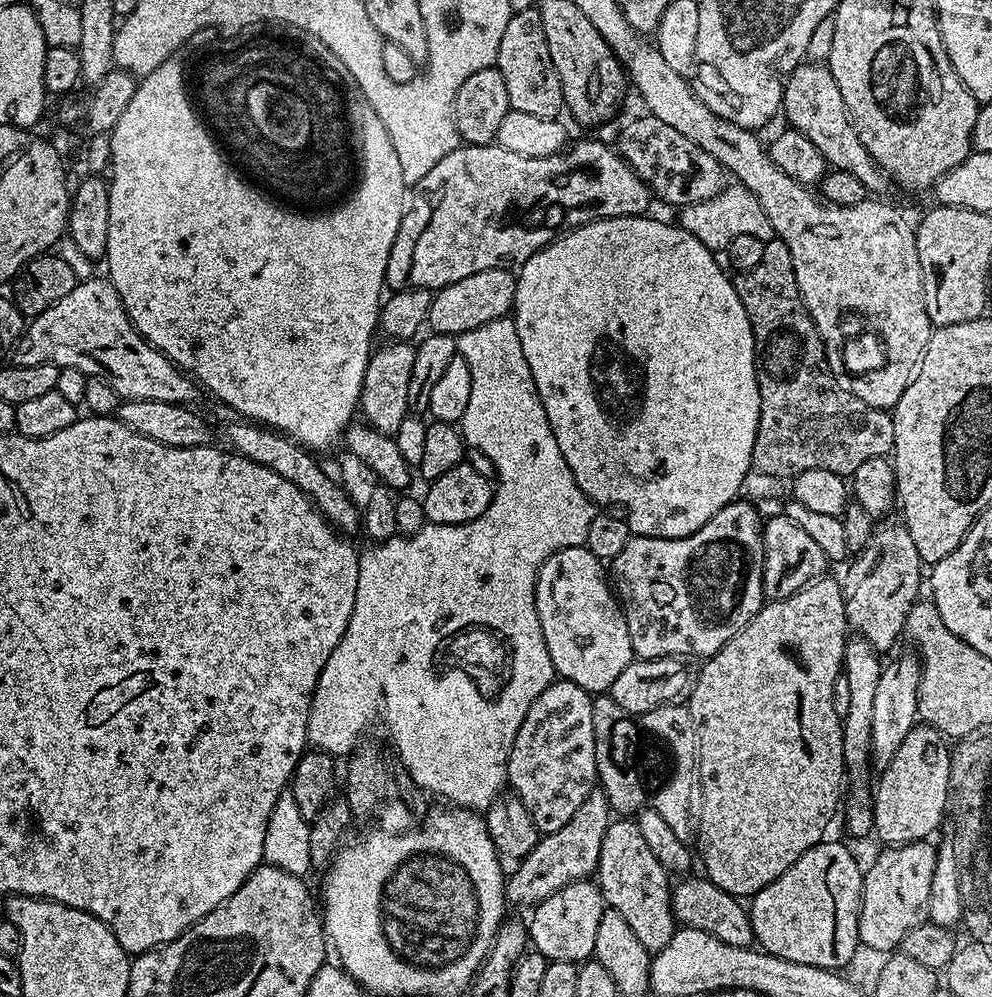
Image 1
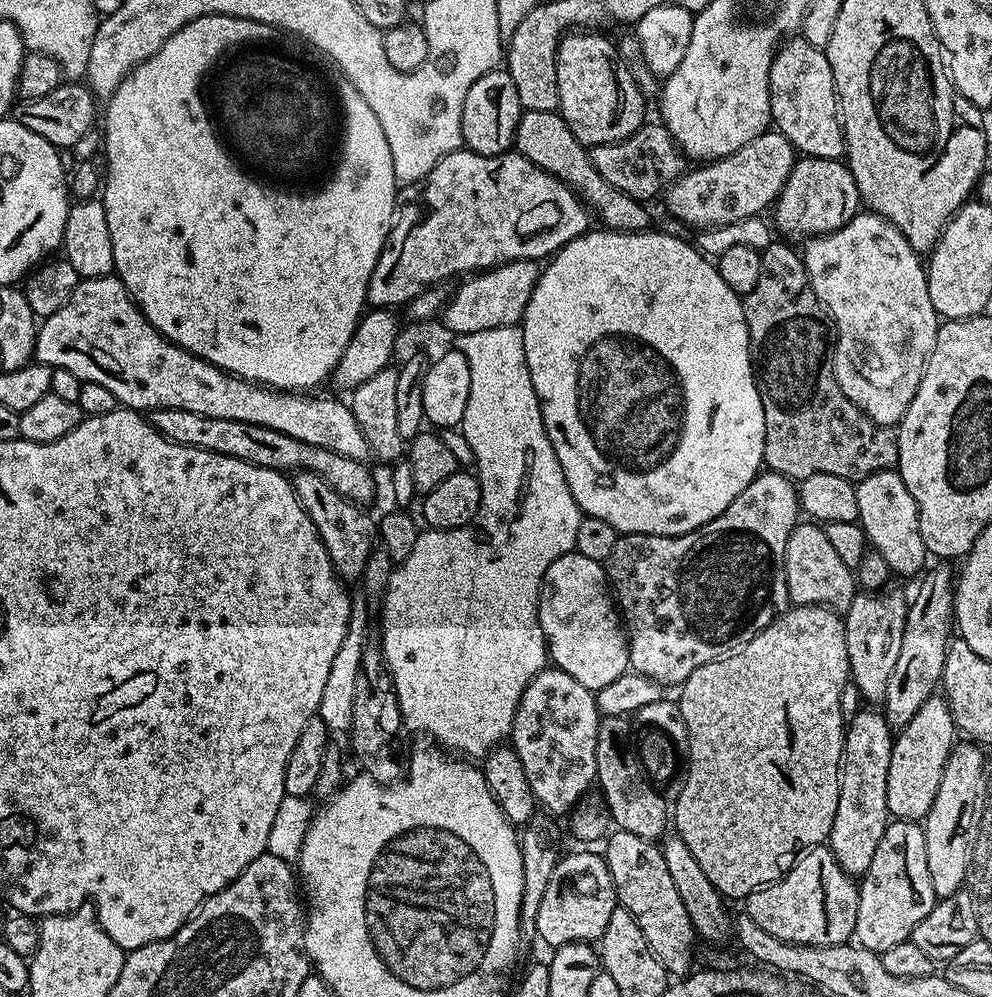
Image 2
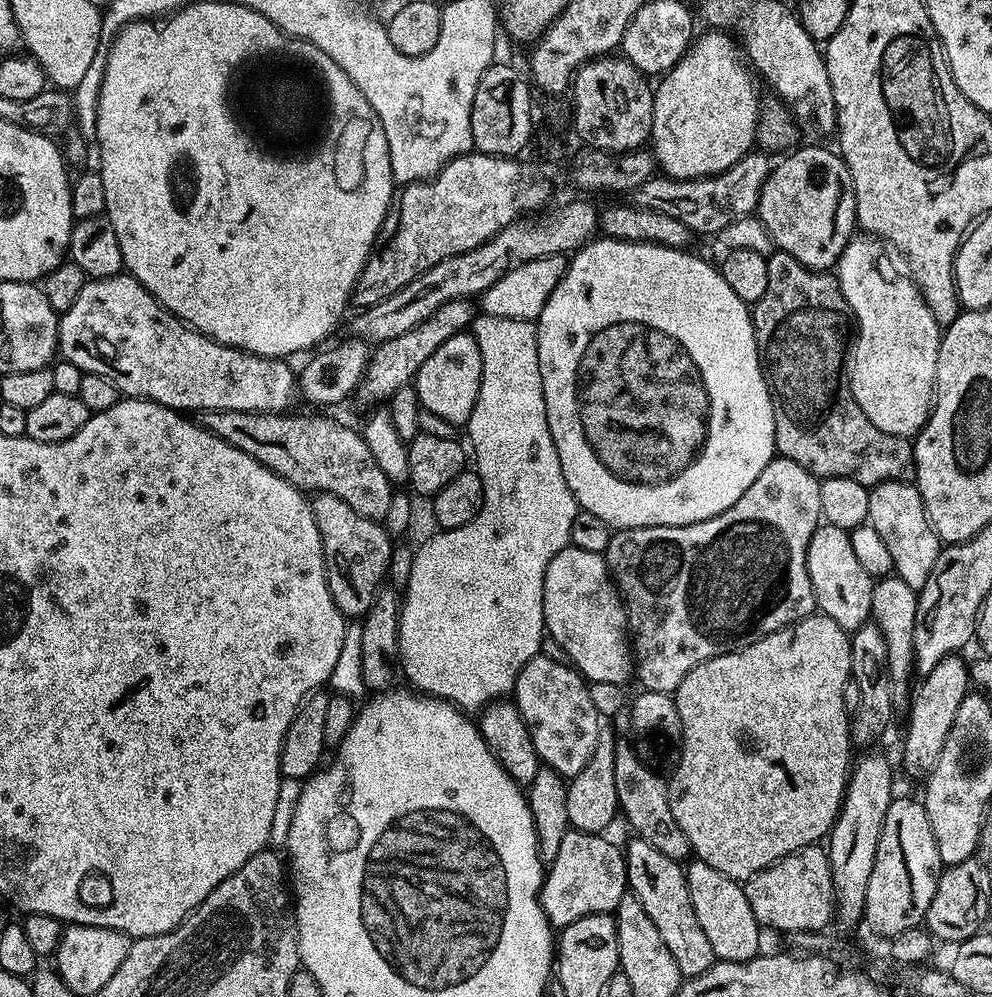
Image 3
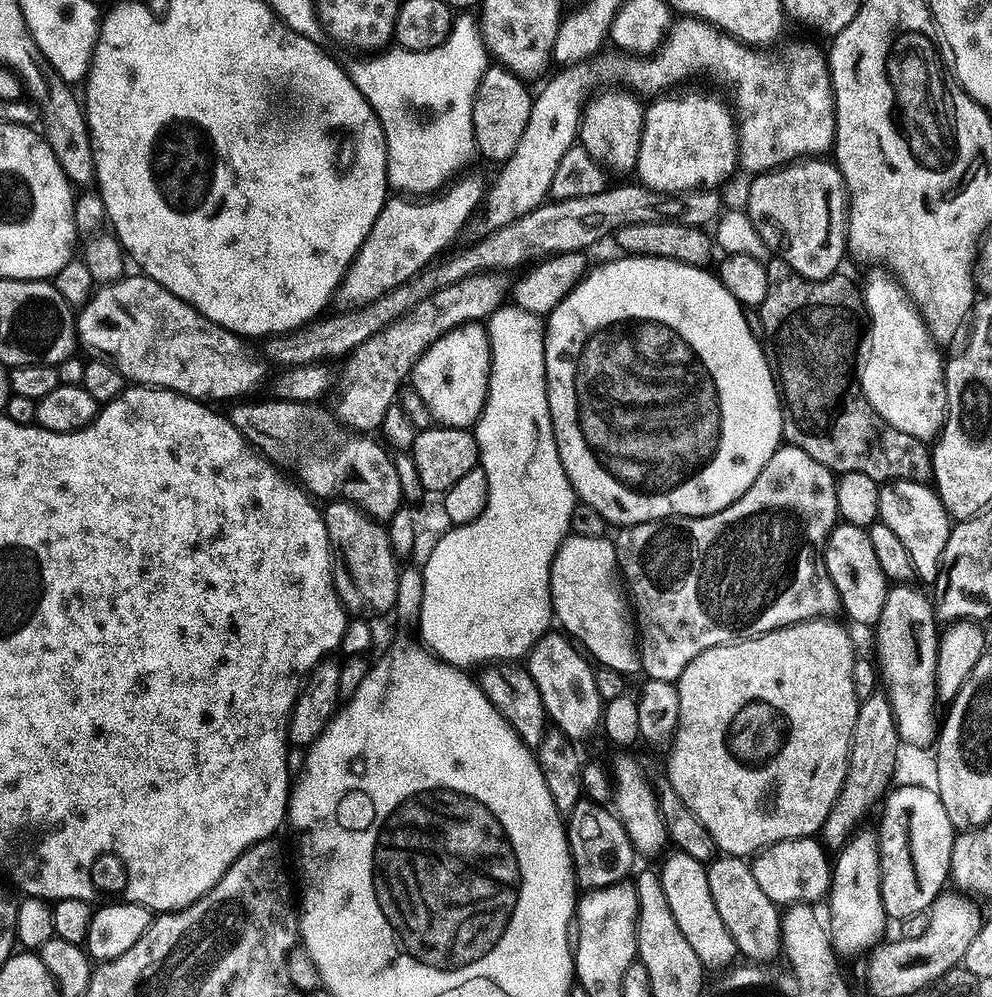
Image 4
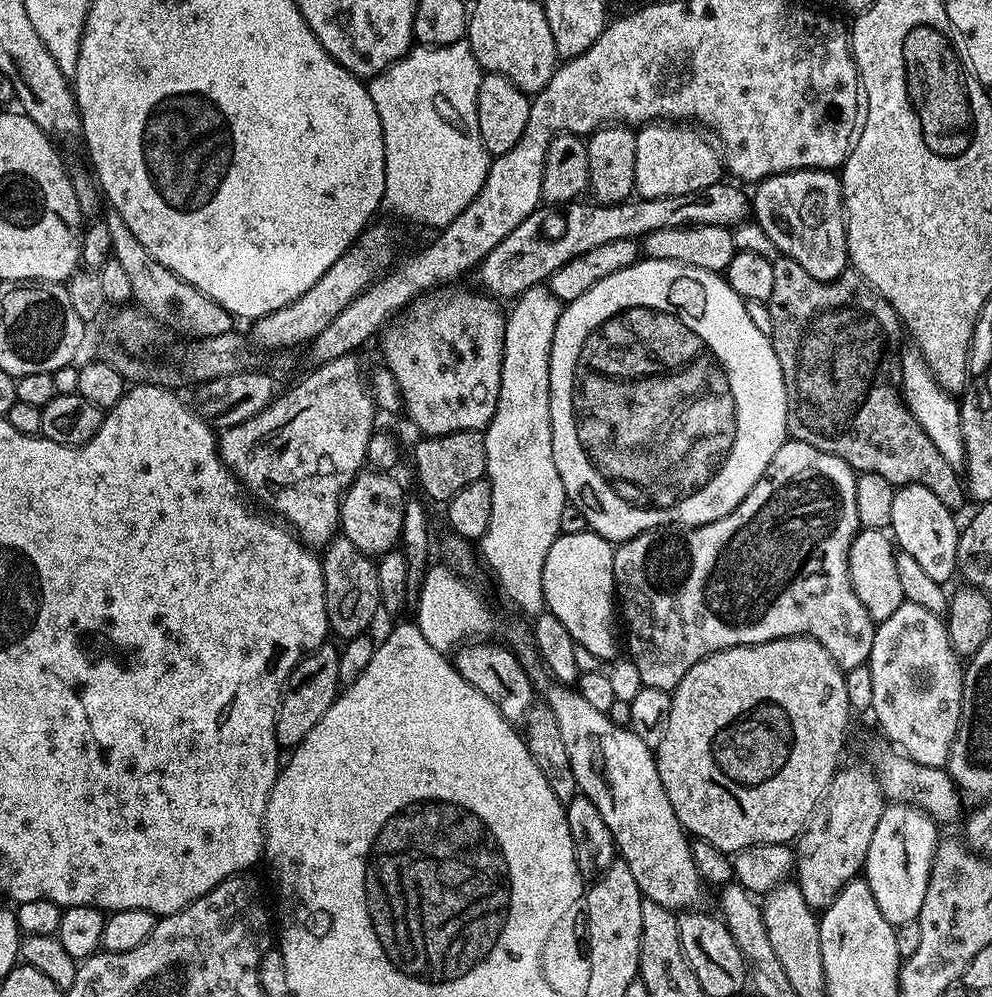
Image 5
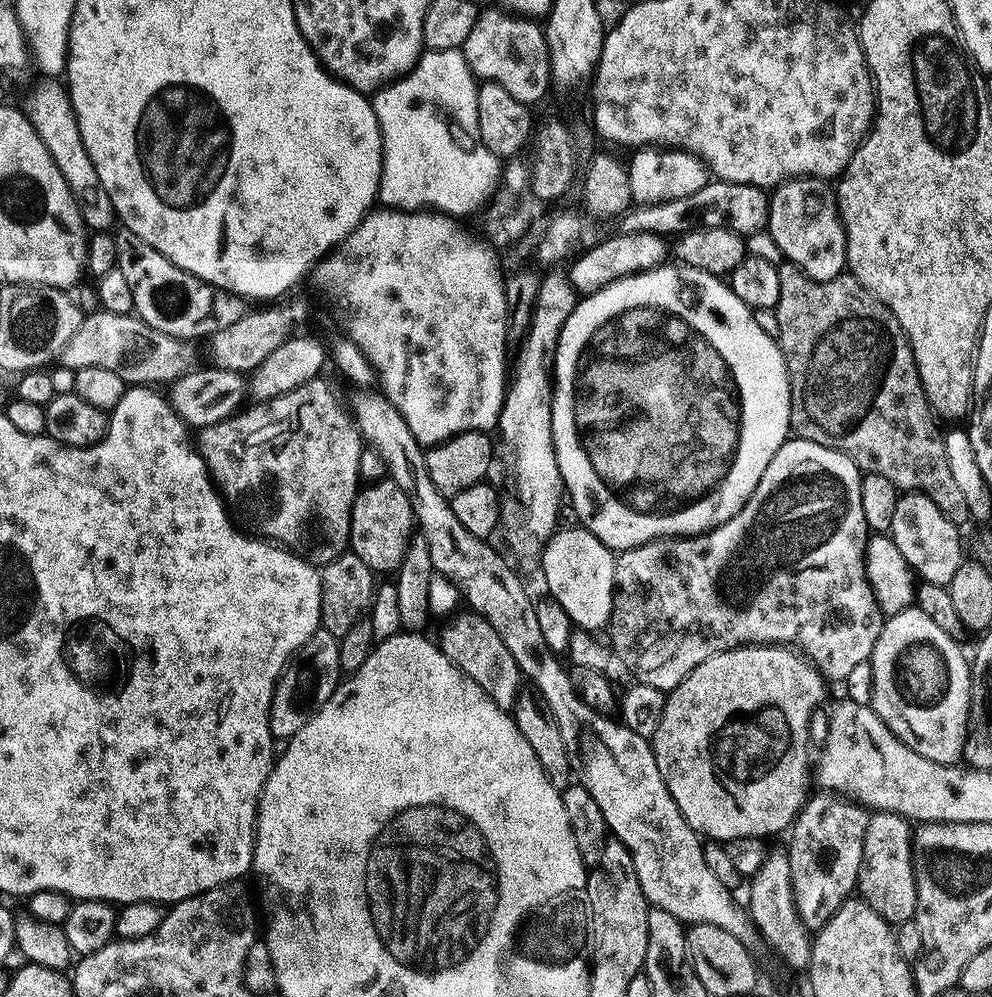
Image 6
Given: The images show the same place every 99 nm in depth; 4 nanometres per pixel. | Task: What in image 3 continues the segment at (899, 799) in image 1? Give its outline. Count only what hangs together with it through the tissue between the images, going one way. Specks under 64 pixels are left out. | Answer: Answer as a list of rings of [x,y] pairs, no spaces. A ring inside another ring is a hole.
[[[953,654],[942,658],[930,674],[919,681],[920,689],[912,700],[912,709],[908,712],[908,729],[904,732],[904,772],[908,776],[927,777],[936,765],[936,759],[942,750],[943,740],[958,714],[959,704],[970,692],[970,668],[964,664],[963,655]]]

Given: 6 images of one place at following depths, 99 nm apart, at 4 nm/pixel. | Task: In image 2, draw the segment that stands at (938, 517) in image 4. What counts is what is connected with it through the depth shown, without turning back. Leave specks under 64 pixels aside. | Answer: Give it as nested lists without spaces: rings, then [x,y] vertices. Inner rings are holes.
[[[899,471],[875,472],[856,484],[858,494],[859,525],[864,529],[869,545],[886,558],[893,573],[899,576],[912,576],[925,567],[924,543],[920,529],[920,511],[914,502],[914,494],[906,490]]]

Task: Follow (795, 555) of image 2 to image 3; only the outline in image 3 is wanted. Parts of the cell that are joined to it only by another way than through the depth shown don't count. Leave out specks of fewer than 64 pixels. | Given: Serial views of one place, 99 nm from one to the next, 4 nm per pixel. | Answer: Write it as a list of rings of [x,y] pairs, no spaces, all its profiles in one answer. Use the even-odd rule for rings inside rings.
[[[821,523],[808,543],[805,566],[817,609],[823,615],[831,620],[839,621],[841,619],[839,613],[848,605],[856,603],[857,614],[864,616],[860,618],[871,617],[874,580],[866,570],[862,570],[862,562],[858,562],[851,537],[845,529],[836,528],[833,524]]]

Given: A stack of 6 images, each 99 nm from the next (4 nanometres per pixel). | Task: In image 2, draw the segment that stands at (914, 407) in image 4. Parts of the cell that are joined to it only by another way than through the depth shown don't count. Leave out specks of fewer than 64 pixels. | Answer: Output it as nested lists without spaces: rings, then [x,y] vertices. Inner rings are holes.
[[[867,210],[857,214],[846,226],[825,236],[811,237],[805,244],[808,245],[802,248],[802,255],[812,289],[838,329],[834,363],[842,394],[846,394],[846,398],[850,398],[850,402],[862,409],[875,424],[899,425],[922,382],[928,353],[934,350],[942,323],[934,310],[934,302],[930,302],[928,273],[921,253],[912,249],[902,230]]]

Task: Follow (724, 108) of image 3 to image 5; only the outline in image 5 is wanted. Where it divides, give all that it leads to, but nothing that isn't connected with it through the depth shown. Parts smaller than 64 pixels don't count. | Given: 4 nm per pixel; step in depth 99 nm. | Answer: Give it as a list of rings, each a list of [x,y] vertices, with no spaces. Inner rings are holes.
[[[644,126],[636,134],[635,191],[645,200],[700,194],[721,179],[722,160],[717,149],[692,132],[675,132],[672,126]]]

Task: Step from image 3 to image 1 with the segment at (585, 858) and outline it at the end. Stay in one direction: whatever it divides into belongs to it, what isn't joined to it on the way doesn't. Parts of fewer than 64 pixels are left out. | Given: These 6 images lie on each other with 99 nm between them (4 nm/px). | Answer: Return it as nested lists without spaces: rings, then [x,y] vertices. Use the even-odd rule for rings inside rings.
[[[576,880],[531,909],[532,920],[527,921],[531,947],[548,962],[561,960],[576,964],[594,953],[594,938],[598,938],[598,922],[605,910],[599,885],[590,880]]]

